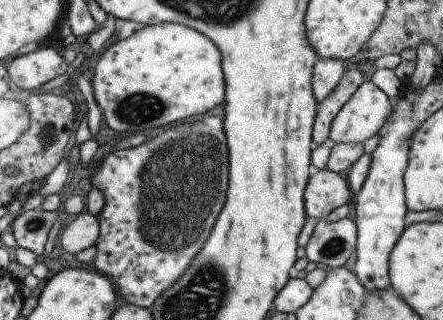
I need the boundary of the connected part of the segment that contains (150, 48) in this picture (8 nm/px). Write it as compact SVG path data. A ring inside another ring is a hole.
M178 23L145 25L129 36L118 40L99 56L92 82L94 98L109 127L130 135L140 134L148 128L178 122L180 118L208 112L224 100L224 80L220 72L220 56L214 44L198 34L197 30Z

